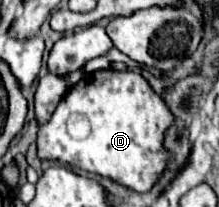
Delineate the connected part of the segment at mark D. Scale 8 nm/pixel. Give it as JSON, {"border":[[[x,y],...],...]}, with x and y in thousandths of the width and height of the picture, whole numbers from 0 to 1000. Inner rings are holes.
{"border":[[[434,343],[388,353],[379,382],[279,478],[224,594],[178,623],[169,739],[187,768],[251,768],[498,865],[525,865],[616,923],[680,923],[735,855],[763,797],[763,729],[744,720],[744,643],[790,594],[790,556],[744,478],[680,420],[680,401],[607,343]]]}

